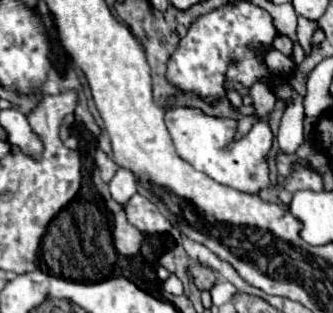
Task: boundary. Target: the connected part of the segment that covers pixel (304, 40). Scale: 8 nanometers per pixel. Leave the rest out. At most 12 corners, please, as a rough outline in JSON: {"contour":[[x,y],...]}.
{"contour":[[298,17],[296,35],[306,53],[316,31],[316,21]]}

